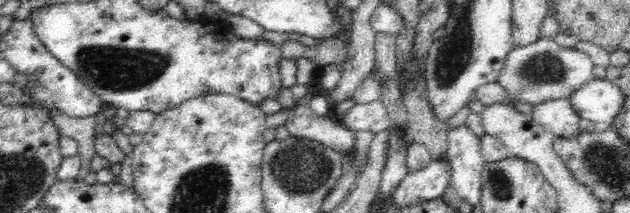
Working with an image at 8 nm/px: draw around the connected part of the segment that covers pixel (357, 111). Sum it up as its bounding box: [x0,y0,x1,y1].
[336,100,390,134]

